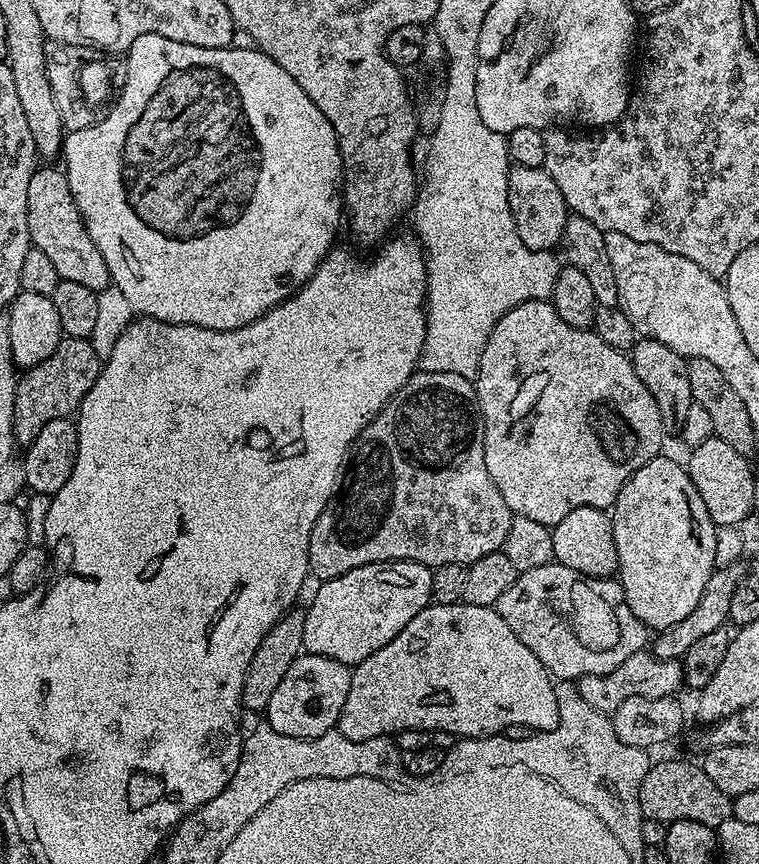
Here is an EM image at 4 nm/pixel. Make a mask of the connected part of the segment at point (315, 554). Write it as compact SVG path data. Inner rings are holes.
M419 370L412 373L412 377L408 379L402 386L402 390L398 390L398 394L394 394L390 398L390 402L376 415L368 425L362 430L362 434L356 439L352 446L350 459L346 464L346 475L343 477L342 483L339 485L338 491L332 497L332 501L326 506L326 510L322 510L322 514L318 518L318 522L314 522L314 530L310 534L310 546L308 547L308 571L313 577L317 576L317 581L323 582L333 580L342 574L346 574L350 570L354 570L358 566L366 566L367 564L381 564L387 560L413 560L419 564L426 564L431 569L436 569L443 564L462 564L469 565L478 562L478 558L482 558L491 552L499 552L503 549L506 542L506 534L510 534L510 522L513 518L513 512L510 506L506 506L506 498L502 498L502 494L498 490L498 486L494 486L494 478L490 478L490 470L486 470L486 454L484 453L484 425L480 418L480 403L476 397L476 385L469 377L462 374L434 374L433 372L421 372Z

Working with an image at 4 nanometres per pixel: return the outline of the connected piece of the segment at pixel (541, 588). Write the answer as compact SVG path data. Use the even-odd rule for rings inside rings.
M553 562L519 573L514 586L498 598L494 607L556 680L576 682L582 676L606 674L645 647L645 626L626 606L616 578L596 580Z

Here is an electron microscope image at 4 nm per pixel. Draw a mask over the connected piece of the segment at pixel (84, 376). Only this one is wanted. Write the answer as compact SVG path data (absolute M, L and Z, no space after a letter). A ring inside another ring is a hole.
M64 336L58 342L58 350L50 358L42 358L38 366L27 369L17 379L14 394L14 422L12 430L15 443L26 446L51 420L62 420L71 417L79 409L82 398L94 386L100 377L102 358L94 350L91 339L83 340L73 336Z

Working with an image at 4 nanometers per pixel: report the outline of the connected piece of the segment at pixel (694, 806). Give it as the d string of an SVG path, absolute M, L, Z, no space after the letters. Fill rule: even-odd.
M664 760L661 764L653 763L642 786L638 790L638 802L646 820L657 820L669 825L679 820L702 822L716 830L732 815L733 797L722 794L714 782L710 782L699 763L691 764L688 760Z

